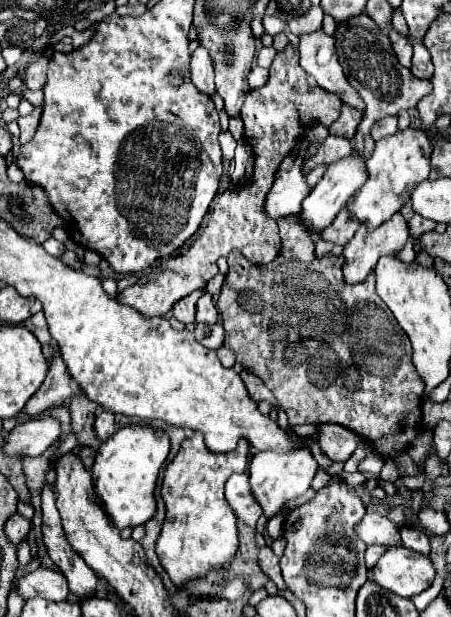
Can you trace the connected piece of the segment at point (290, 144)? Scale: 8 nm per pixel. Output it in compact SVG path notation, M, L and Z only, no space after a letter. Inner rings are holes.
M288 43L284 51L278 51L270 69L268 83L258 91L250 91L240 111L244 121L244 139L254 153L252 181L240 187L226 189L220 195L220 199L216 199L216 203L212 205L204 229L198 231L198 237L190 243L190 247L164 261L160 267L152 269L136 285L126 287L126 291L120 293L118 301L142 311L142 315L146 317L156 317L156 315L162 317L182 297L186 297L196 289L206 287L206 283L218 271L216 267L218 257L228 256L230 251L236 249L242 251L242 255L250 263L264 265L276 259L282 247L278 225L264 211L264 201L274 183L274 175L282 159L286 159L298 147L306 127L314 123L322 123L324 127L330 127L338 119L340 109L342 109L342 97L338 93L330 93L318 87L314 77L310 77L298 65L296 47ZM274 233L276 233L276 241L274 241Z

